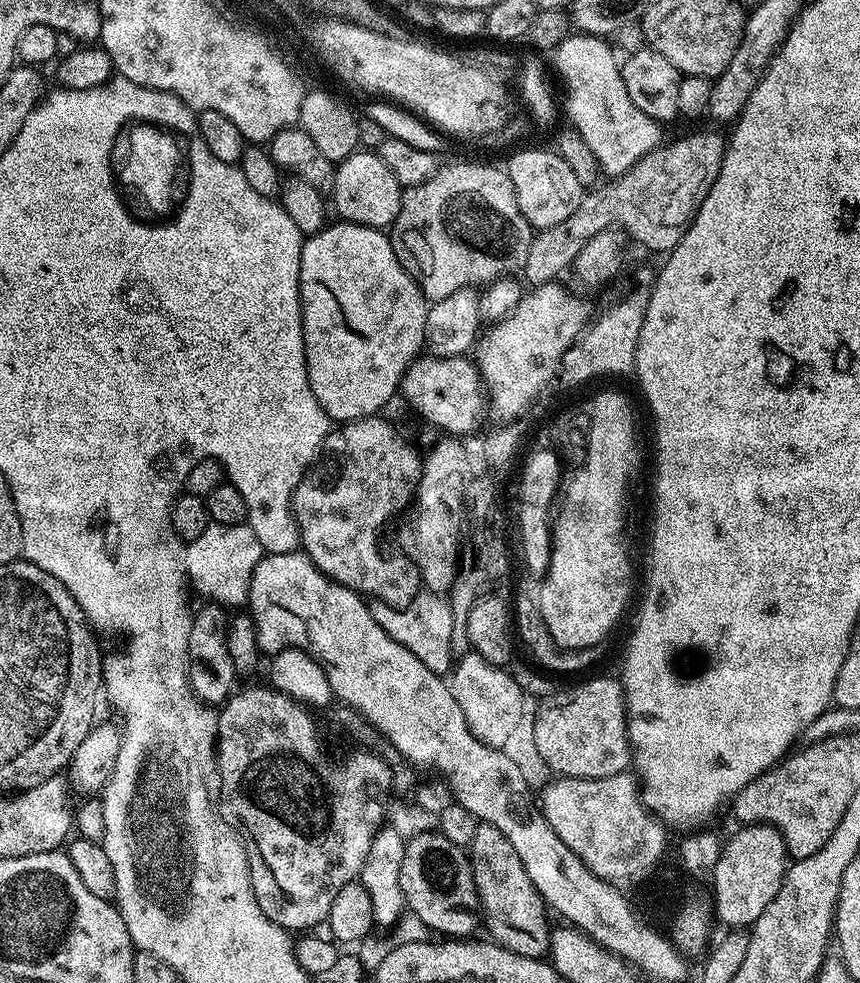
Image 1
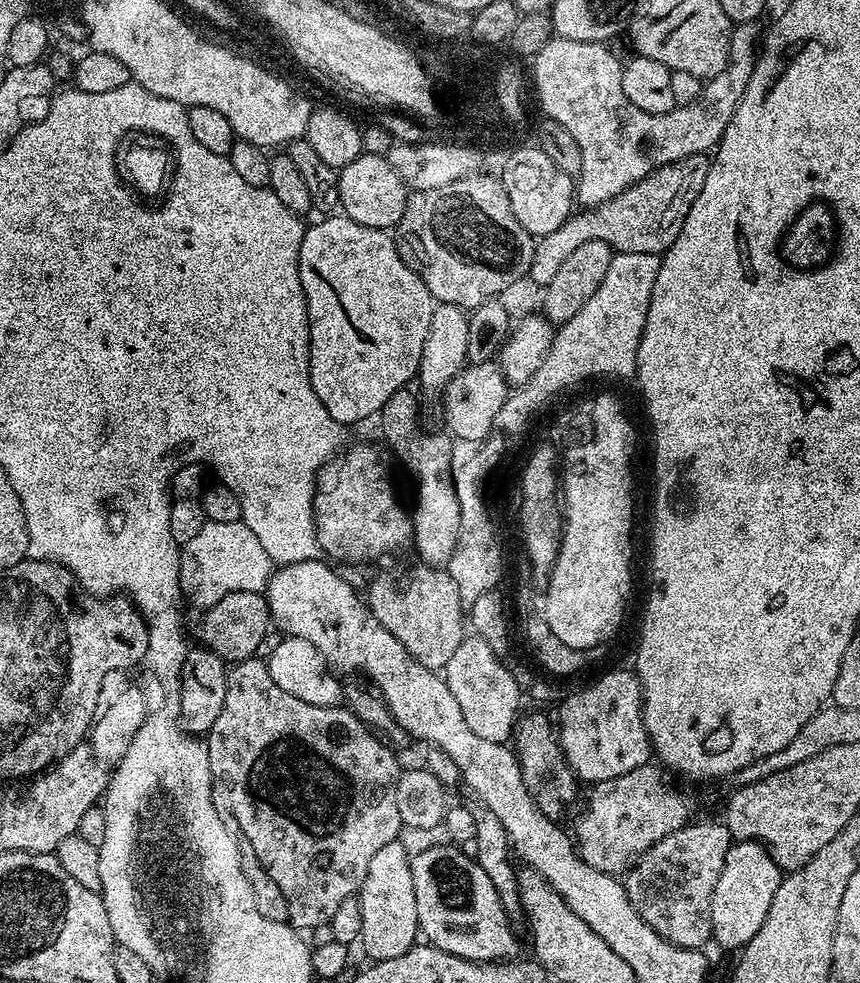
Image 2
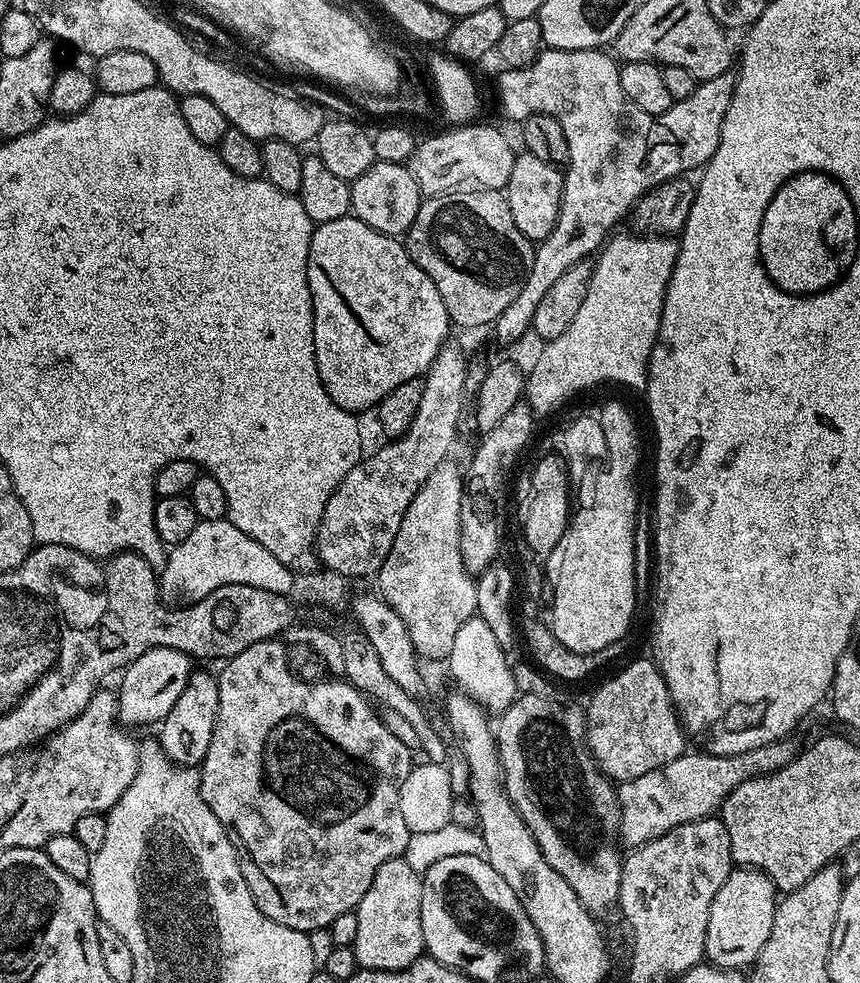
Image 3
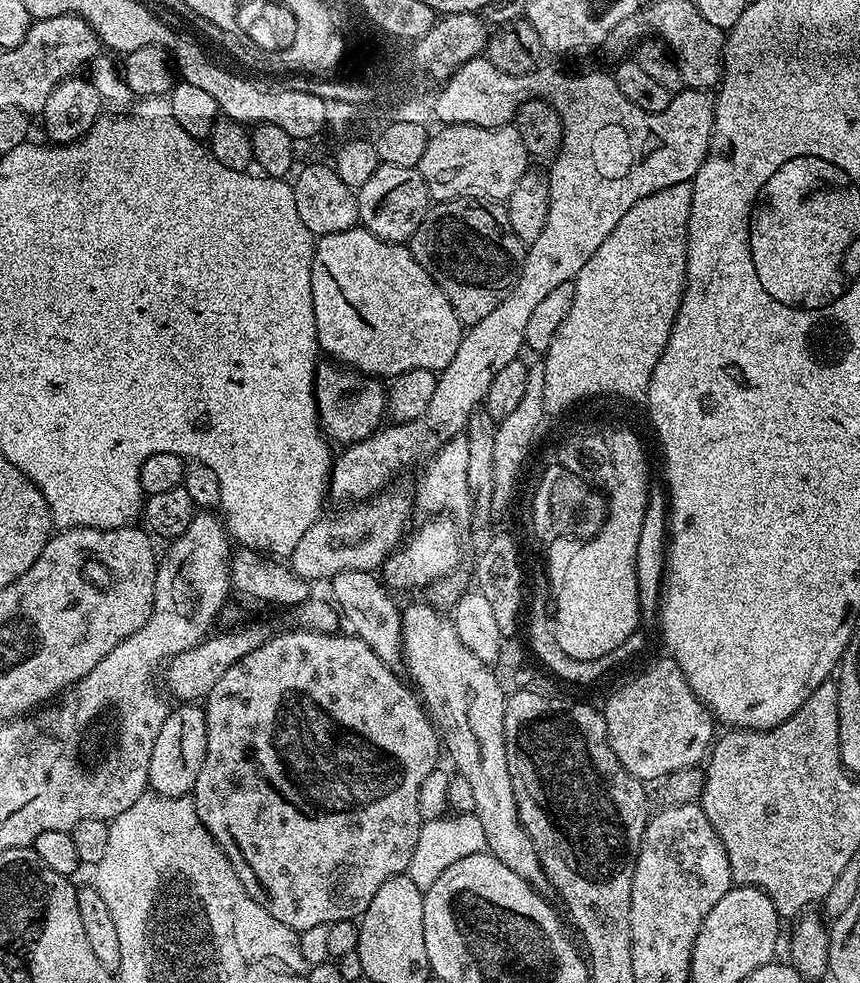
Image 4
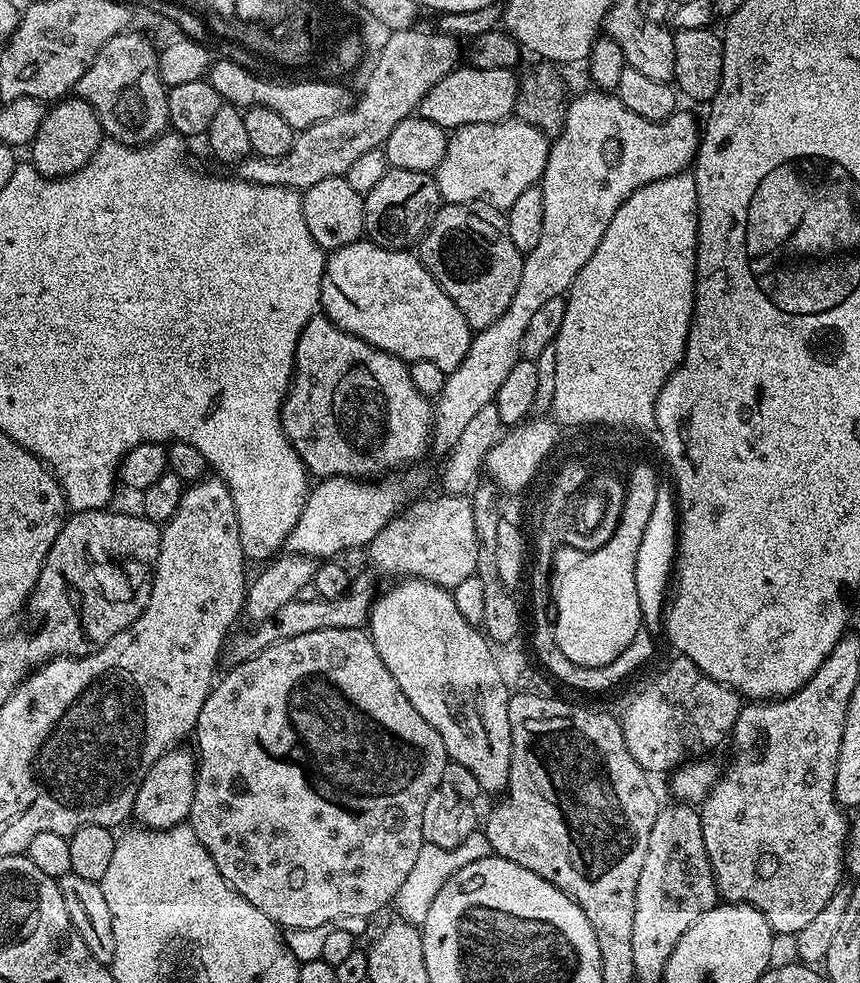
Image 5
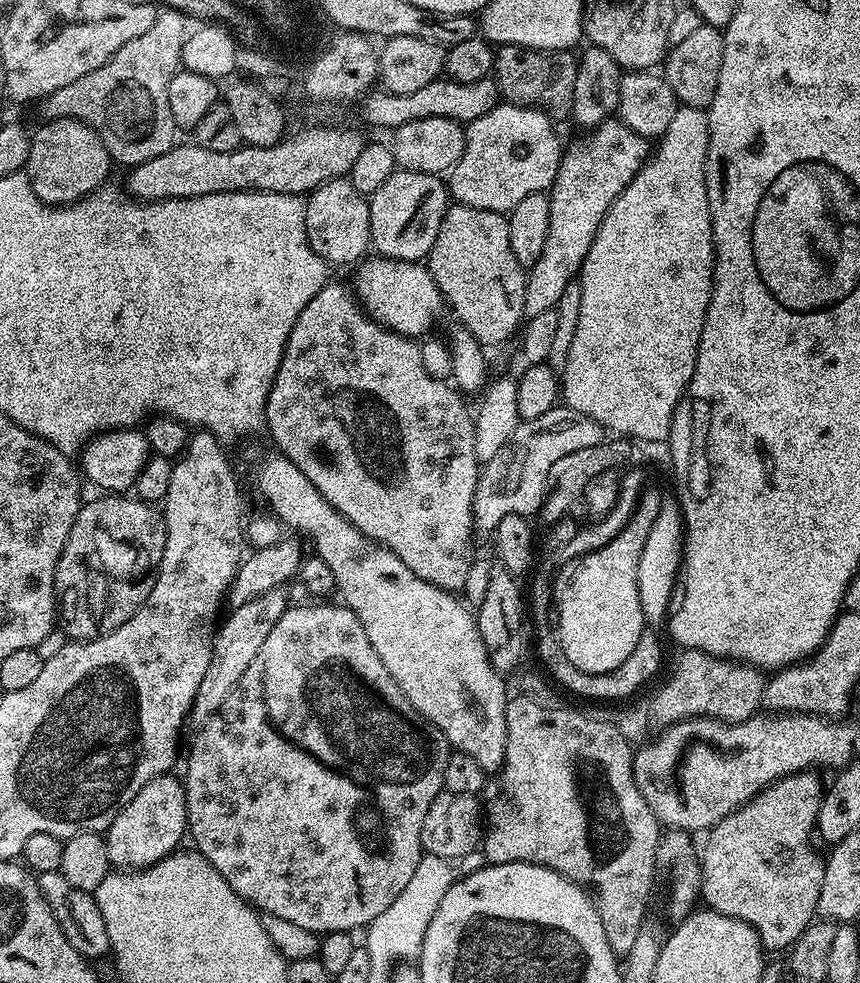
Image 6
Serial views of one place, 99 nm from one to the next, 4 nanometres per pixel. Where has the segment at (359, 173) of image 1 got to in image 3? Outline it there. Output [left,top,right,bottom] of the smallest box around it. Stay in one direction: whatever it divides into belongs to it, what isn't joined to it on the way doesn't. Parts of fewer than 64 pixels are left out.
[351,160,422,238]

